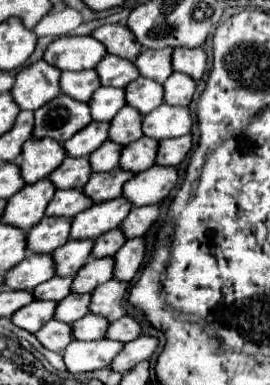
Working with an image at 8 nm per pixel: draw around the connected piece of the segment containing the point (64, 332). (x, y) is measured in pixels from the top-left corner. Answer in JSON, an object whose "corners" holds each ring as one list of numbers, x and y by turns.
{"corners":[[53,318,39,332,35,332,35,336,39,338,39,342,45,348,49,348,53,352,63,352,69,346,69,342,73,340,73,328,71,328,71,324,65,324,61,320]]}

